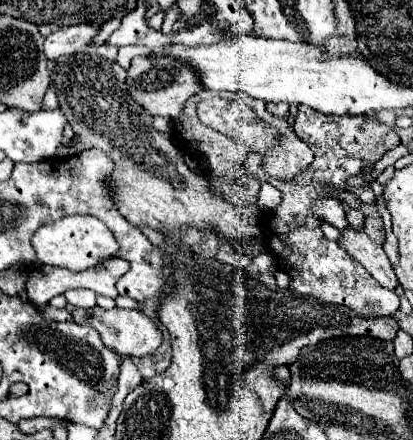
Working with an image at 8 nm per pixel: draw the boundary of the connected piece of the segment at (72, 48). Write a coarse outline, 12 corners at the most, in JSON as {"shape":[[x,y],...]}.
{"shape":[[79,24],[45,38],[45,56],[57,60],[83,52],[99,34],[97,26]]}

